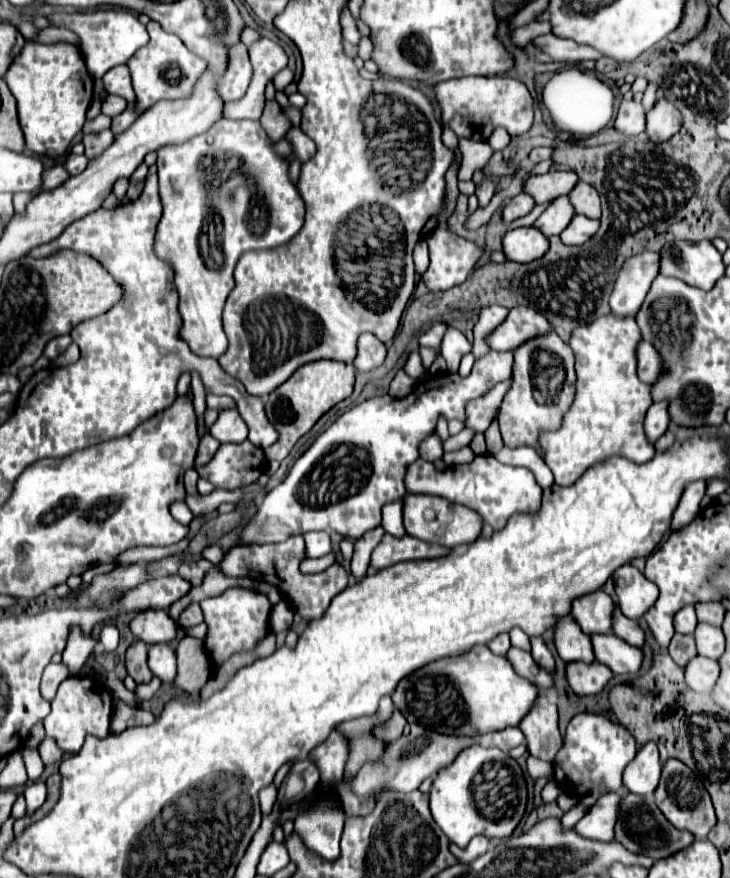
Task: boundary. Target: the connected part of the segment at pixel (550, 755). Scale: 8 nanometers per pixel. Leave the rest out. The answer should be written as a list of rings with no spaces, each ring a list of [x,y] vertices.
[[[540,691],[534,711],[530,711],[530,715],[526,715],[518,727],[526,737],[530,755],[546,763],[554,763],[554,757],[562,747],[562,735],[558,731],[556,705],[548,701],[546,691]]]

